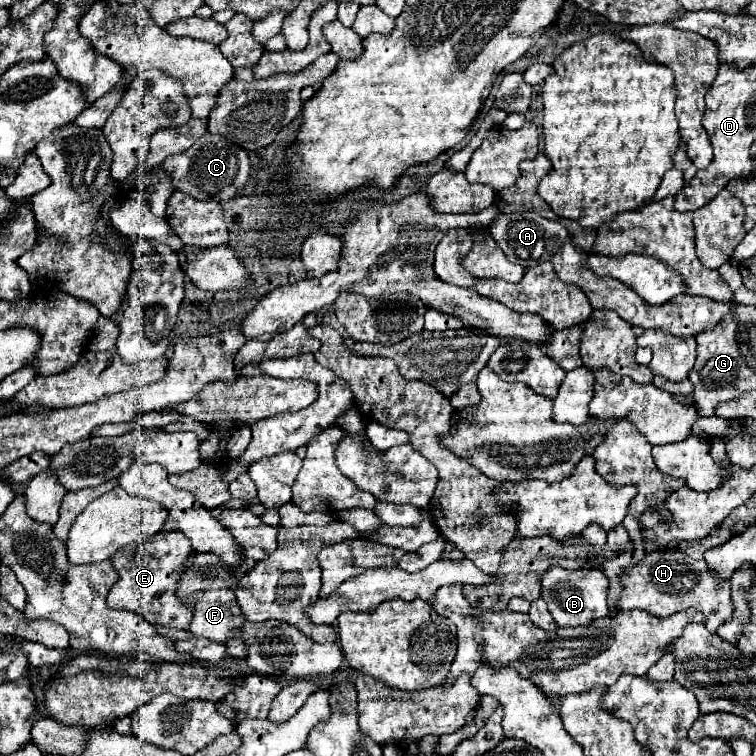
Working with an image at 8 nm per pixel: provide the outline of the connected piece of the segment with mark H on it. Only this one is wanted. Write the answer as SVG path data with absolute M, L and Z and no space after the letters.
M663 549L647 553L641 561L633 563L631 569L627 569L621 577L623 593L617 599L617 609L641 609L655 617L669 617L673 613L685 611L685 609L699 609L705 613L705 625L707 629L717 631L717 627L725 621L729 621L733 609L731 609L731 597L729 597L729 581L719 587L721 581L709 573L705 561L695 561L689 555L681 553L679 549Z

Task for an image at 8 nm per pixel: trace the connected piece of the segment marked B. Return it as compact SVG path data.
M551 565L541 577L541 599L547 603L553 619L559 627L579 627L589 625L589 621L607 617L607 589L609 579L601 569L563 569L561 565Z

